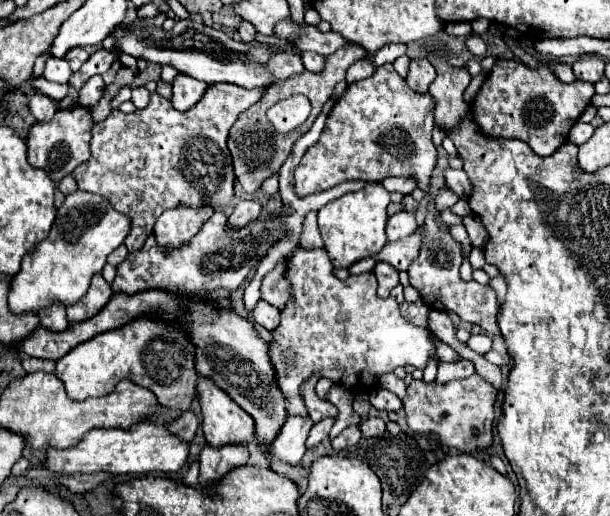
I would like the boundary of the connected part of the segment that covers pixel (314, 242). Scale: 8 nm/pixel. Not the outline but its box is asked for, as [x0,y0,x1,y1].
[300,212,324,248]

